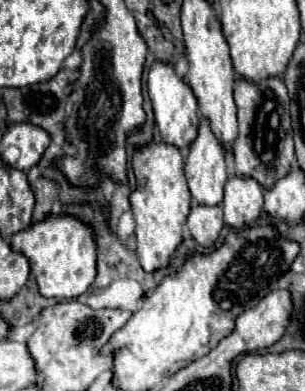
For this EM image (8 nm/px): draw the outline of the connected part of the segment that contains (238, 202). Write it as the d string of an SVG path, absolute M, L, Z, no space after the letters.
M228 177L224 185L224 221L236 229L252 225L262 213L262 187L252 177Z

